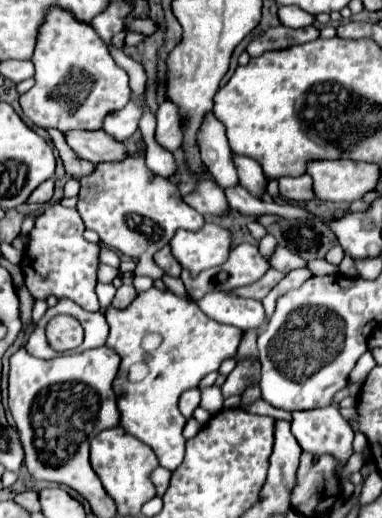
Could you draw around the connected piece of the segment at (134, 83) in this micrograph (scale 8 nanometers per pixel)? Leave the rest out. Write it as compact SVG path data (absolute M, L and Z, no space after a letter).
M111 48L111 56L115 58L115 62L119 62L119 66L123 66L129 74L129 82L131 82L131 90L133 90L133 98L137 98L143 90L145 90L145 82L147 82L147 76L145 76L145 70L141 64L137 64L135 60L131 60L129 56L123 54L123 50L117 50L117 48Z

